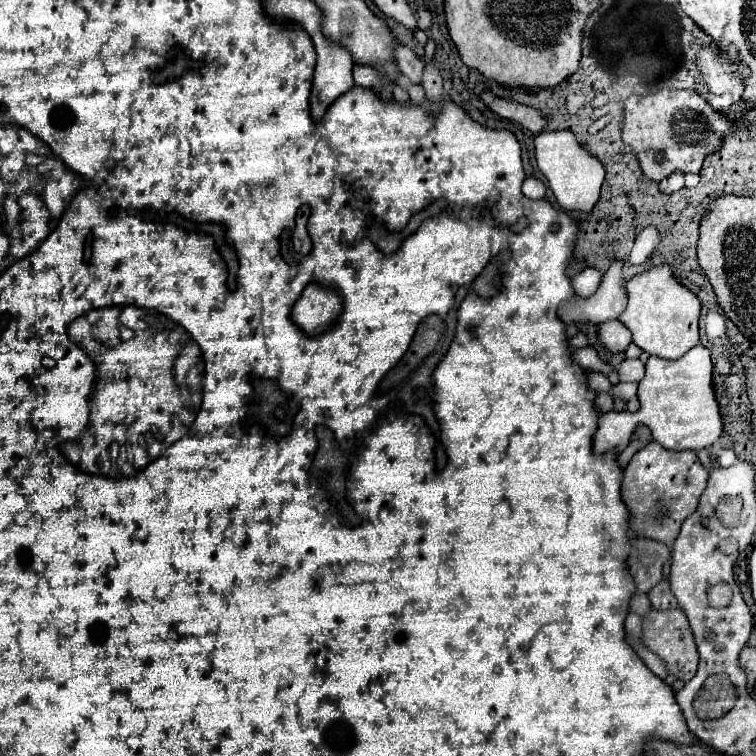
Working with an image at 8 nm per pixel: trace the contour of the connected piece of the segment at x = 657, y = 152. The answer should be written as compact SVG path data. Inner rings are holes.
M662 89L646 97L628 97L624 107L622 141L638 153L644 175L662 181L672 171L700 173L704 159L722 149L726 137L738 129L738 123L736 117L716 111L696 91Z

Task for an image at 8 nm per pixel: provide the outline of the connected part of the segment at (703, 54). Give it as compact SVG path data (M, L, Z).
M714 45L698 51L698 67L702 69L704 81L710 87L710 91L730 95L732 103L738 103L742 101L744 83L742 77L736 75L732 59L736 59L736 49L730 49L728 55L720 55L720 51Z

